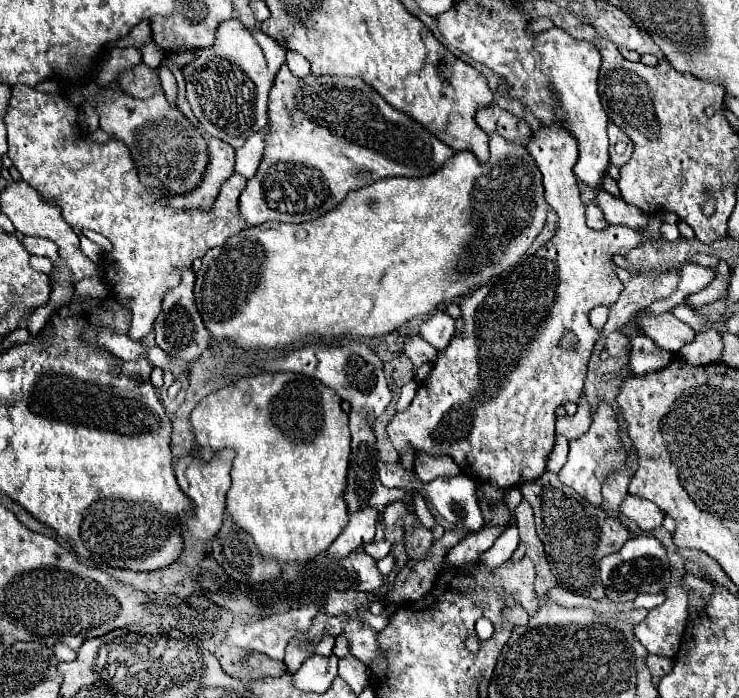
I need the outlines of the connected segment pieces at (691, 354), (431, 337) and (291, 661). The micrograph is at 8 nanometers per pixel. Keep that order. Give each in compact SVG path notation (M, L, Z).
M715 329L699 333L689 345L679 349L679 355L693 365L721 363L721 353L723 353L723 341Z
M439 311L421 325L419 333L425 341L429 341L435 349L441 351L451 343L451 337L455 337L455 319Z
M289 643L287 645L287 655L285 655L285 661L283 661L287 665L289 673L293 675L303 665L303 661L305 661L305 651L299 649L295 643Z

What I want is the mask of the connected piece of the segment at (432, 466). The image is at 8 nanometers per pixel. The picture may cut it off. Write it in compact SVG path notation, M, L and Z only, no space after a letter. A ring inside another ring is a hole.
M421 455L415 459L415 473L421 481L433 481L437 477L455 477L461 473L461 469L453 463L451 457Z

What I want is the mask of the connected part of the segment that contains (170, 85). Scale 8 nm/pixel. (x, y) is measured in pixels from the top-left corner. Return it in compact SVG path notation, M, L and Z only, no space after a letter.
M159 67L159 77L161 77L161 85L163 85L163 91L165 91L165 97L169 103L175 103L175 97L177 97L177 83L175 83L175 77L171 73L169 67Z

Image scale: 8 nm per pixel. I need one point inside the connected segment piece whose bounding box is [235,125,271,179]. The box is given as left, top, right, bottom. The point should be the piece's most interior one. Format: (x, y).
(249, 156)

